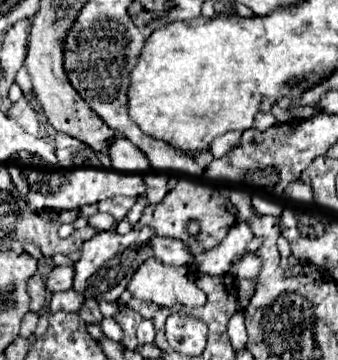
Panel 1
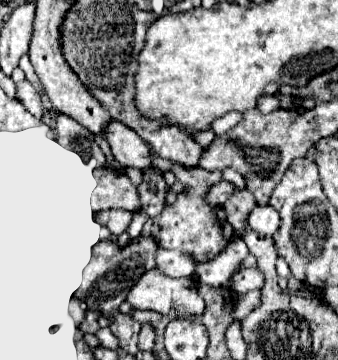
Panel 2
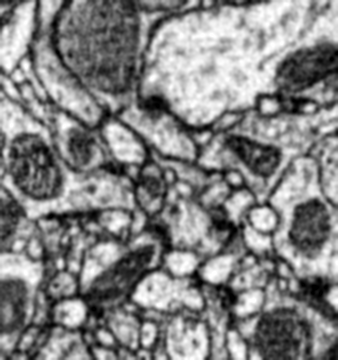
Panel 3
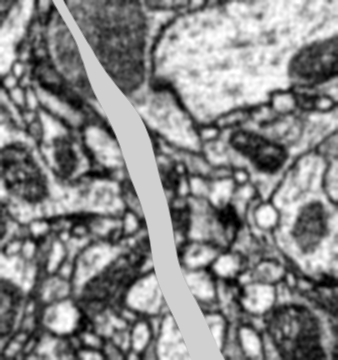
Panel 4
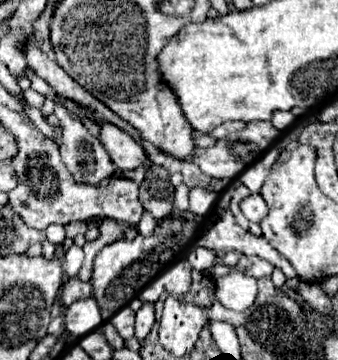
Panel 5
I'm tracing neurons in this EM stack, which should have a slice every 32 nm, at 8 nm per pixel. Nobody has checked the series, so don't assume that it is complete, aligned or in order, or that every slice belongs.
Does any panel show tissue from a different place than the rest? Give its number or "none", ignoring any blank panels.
none

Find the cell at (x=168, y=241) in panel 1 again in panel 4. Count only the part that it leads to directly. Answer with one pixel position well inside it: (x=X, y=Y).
(x=197, y=255)

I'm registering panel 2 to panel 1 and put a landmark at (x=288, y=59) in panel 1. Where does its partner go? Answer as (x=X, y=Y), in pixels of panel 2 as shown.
(x=290, y=47)

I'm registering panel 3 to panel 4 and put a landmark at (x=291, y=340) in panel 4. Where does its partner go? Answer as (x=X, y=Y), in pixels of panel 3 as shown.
(x=277, y=346)

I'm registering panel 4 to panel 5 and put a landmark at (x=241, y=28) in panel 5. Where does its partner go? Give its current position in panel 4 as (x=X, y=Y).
(x=242, y=13)

